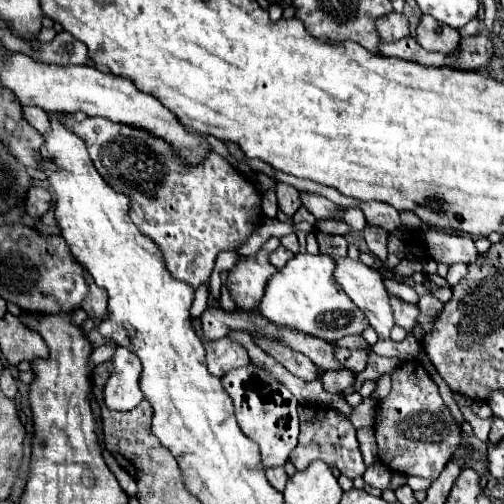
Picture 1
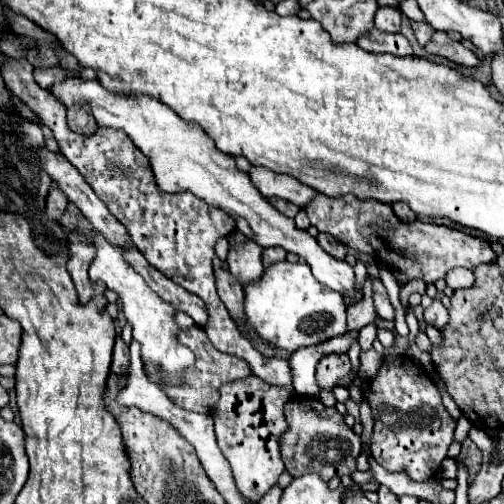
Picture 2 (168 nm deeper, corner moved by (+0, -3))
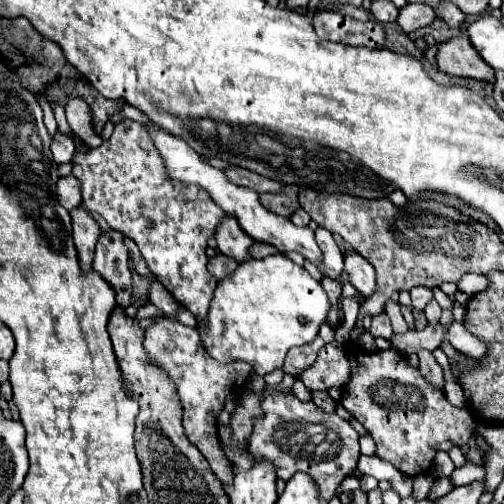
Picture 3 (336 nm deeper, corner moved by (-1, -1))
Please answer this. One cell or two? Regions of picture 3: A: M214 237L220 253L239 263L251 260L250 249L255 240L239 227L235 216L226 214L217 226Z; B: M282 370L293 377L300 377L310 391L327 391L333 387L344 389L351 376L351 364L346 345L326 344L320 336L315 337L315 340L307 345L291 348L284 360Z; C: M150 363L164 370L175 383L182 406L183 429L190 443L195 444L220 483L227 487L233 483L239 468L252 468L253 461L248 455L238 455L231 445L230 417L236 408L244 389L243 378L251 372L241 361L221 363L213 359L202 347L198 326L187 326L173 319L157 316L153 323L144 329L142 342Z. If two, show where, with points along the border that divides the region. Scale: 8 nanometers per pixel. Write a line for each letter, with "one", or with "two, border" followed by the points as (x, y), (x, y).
A: one
B: two, border (325, 343), (312, 364), (300, 376)
C: one

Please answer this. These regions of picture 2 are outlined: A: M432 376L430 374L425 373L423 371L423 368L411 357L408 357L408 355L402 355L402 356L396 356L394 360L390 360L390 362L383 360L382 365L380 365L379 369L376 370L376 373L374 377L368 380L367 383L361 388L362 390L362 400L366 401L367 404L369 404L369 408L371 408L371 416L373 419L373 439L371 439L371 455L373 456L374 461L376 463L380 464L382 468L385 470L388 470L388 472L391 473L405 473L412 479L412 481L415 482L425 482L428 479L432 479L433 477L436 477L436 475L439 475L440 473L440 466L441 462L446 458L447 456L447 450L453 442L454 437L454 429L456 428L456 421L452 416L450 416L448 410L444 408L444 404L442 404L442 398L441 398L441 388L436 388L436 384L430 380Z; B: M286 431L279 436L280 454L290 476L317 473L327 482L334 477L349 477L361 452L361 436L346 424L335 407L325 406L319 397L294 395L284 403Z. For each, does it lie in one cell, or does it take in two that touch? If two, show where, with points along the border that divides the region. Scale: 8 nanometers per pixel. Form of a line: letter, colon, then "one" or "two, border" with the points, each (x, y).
A: one
B: one

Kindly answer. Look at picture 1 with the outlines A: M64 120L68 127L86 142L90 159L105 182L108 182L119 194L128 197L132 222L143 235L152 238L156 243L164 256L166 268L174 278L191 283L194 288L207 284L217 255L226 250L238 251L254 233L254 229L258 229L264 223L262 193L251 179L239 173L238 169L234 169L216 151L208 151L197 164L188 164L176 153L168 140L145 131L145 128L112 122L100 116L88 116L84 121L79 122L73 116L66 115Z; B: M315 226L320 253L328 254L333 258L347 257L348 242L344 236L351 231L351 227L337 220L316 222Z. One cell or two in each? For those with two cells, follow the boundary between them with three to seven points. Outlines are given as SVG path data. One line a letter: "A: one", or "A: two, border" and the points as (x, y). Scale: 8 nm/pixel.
A: one
B: two, border (316, 231), (320, 230), (343, 236)

